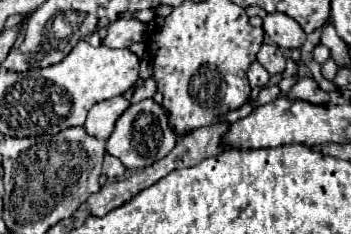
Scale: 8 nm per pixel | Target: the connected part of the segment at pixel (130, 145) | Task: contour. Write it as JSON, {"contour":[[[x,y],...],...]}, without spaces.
{"contour":[[[141,100],[137,104],[131,104],[117,118],[115,130],[107,140],[107,152],[111,156],[119,158],[125,168],[139,170],[139,168],[151,166],[153,162],[161,160],[163,156],[167,156],[173,150],[175,142],[177,142],[177,136],[167,122],[167,114],[165,114],[163,106],[157,104],[155,100]]]}

